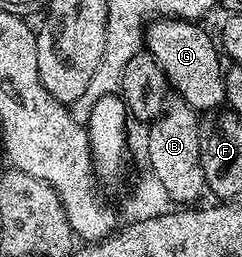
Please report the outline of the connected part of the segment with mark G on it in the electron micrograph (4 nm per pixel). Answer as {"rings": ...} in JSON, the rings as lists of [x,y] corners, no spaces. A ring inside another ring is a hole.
{"rings":[[[161,17],[152,20],[145,29],[145,49],[154,57],[157,65],[161,65],[168,84],[173,86],[178,98],[184,99],[197,112],[214,112],[225,103],[225,63],[212,32],[210,35],[199,26],[198,22],[190,19]]]}

